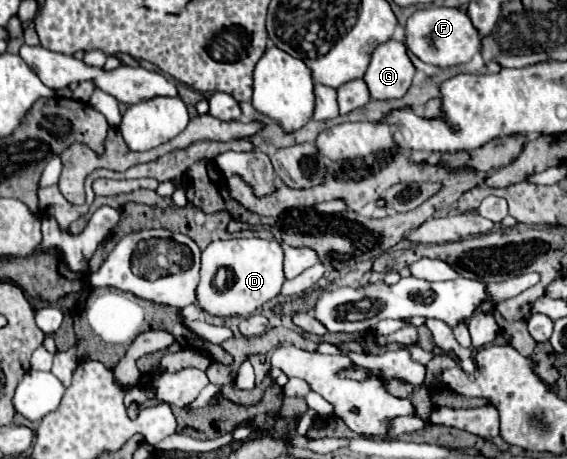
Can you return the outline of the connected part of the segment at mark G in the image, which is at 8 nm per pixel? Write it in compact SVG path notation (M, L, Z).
M394 39L378 45L372 53L370 65L364 73L370 97L384 99L402 99L412 83L414 65L406 55L406 45Z

